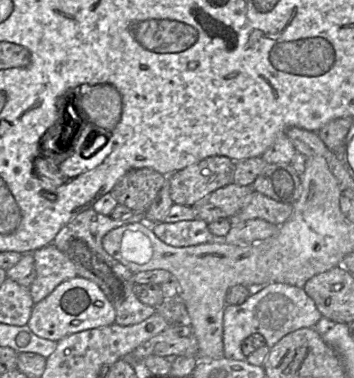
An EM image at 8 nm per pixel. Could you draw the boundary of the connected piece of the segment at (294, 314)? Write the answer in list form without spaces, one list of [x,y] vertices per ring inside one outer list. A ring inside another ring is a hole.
[[[272,283],[247,287],[250,296],[240,305],[227,305],[223,319],[224,357],[232,360],[247,361],[243,354],[242,343],[253,334],[260,334],[270,349],[284,336],[301,328],[315,328],[322,318],[314,301],[302,287]]]

